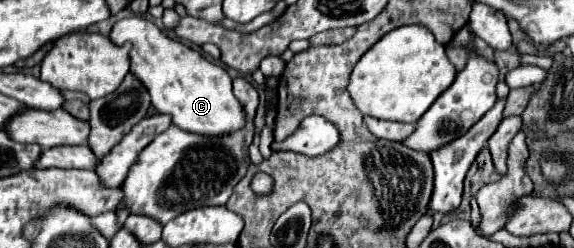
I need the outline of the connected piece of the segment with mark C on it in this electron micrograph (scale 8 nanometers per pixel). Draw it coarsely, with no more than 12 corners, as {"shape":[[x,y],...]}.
{"shape":[[140,16],[108,38],[156,112],[206,136],[242,128],[232,78]]}

